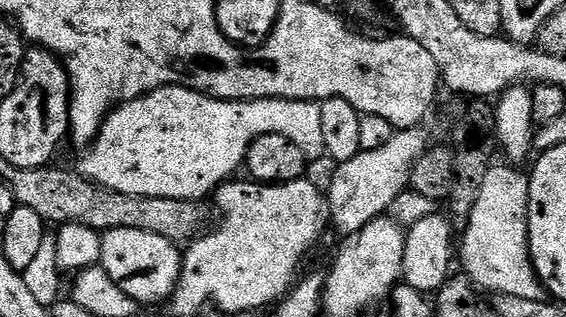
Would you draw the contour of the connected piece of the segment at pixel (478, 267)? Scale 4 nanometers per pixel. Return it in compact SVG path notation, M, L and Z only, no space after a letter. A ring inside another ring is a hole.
M497 164L488 169L485 182L479 191L478 199L472 208L468 224L463 230L462 247L458 249L461 268L481 290L494 291L493 294L514 295L520 299L543 301L547 298L547 290L536 277L532 265L532 257L528 249L528 217L529 217L529 174L520 172L515 166Z

